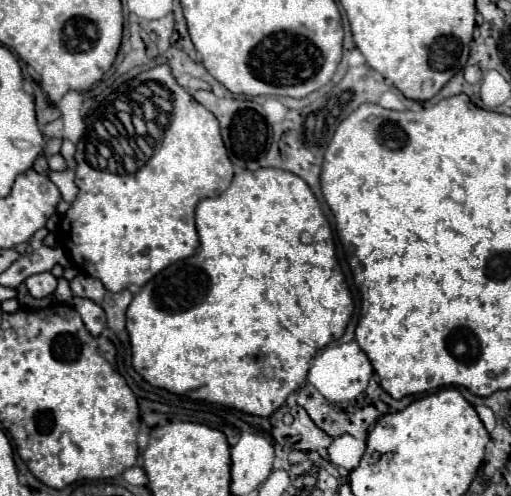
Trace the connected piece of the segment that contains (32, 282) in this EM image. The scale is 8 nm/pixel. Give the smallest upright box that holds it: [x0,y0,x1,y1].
[25,272,57,298]

